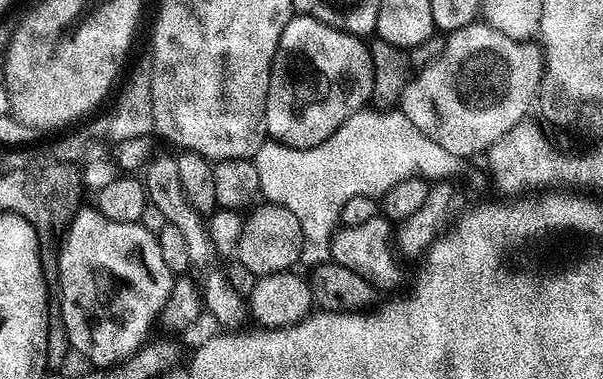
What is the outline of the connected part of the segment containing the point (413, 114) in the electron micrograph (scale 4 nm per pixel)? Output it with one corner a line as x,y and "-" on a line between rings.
473,22
447,33
444,49
409,80
400,95
398,108
410,122
414,122
414,126
418,126
418,130
422,130
422,134
426,134
426,138
434,138
434,142
450,150
450,154
469,158
479,152
480,155
487,153
492,144
531,113
528,112
531,108
533,111
543,74
542,52
535,43
506,38
506,34
494,30
489,24

